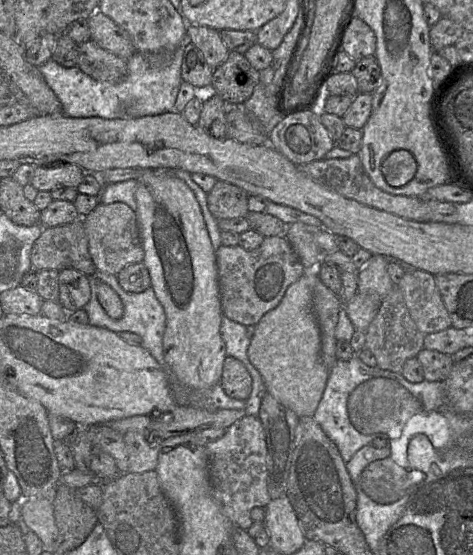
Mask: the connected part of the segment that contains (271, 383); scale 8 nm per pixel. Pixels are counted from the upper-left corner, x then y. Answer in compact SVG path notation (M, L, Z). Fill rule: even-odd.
M305 272L286 290L279 305L255 325L248 348L250 362L259 371L267 393L297 416L314 416L329 378L321 360L321 334L313 310L313 273Z

